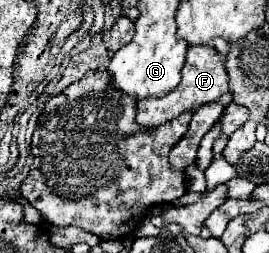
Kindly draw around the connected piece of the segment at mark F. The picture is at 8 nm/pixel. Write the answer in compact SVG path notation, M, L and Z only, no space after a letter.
M190 46L186 54L186 64L182 68L182 82L178 84L178 88L166 94L164 98L140 100L136 122L144 128L156 128L156 126L162 126L164 122L178 118L184 112L194 112L204 104L218 102L224 98L224 94L228 94L228 78L226 78L224 60L220 58L220 54L212 46Z

